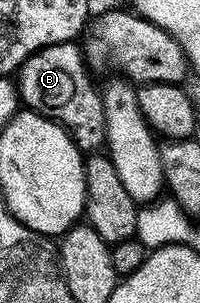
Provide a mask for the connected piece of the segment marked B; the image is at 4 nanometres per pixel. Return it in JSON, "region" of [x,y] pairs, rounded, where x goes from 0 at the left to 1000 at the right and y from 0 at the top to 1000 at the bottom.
{"region":[[[380,132],[320,135],[175,168],[80,244],[85,300],[150,363],[300,406],[410,498],[485,498],[530,475],[510,297],[465,284],[410,152]]]}

